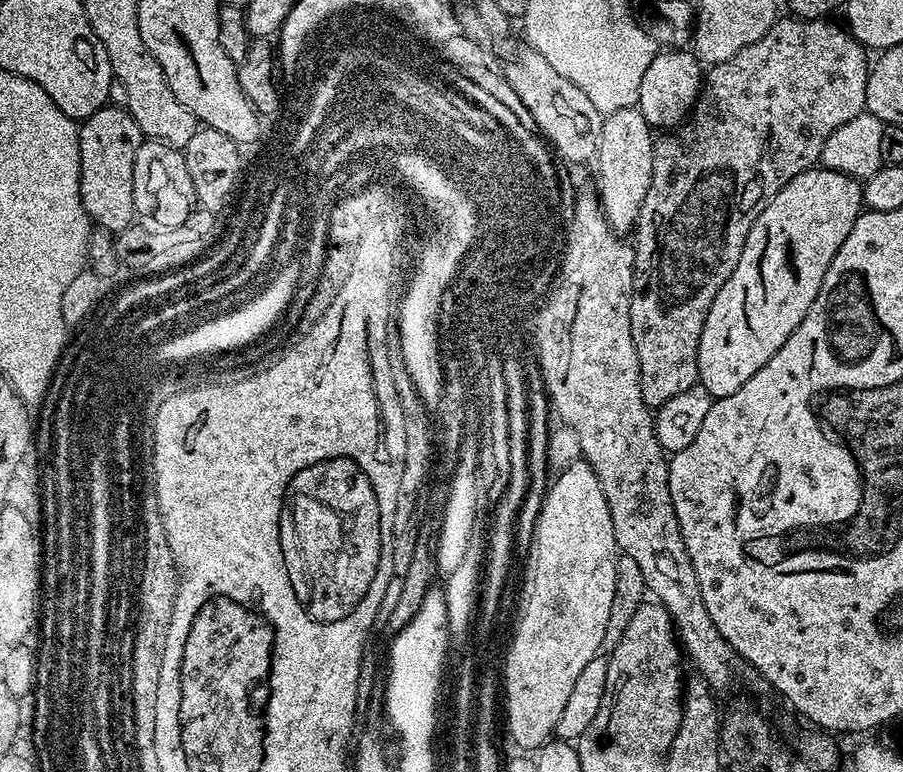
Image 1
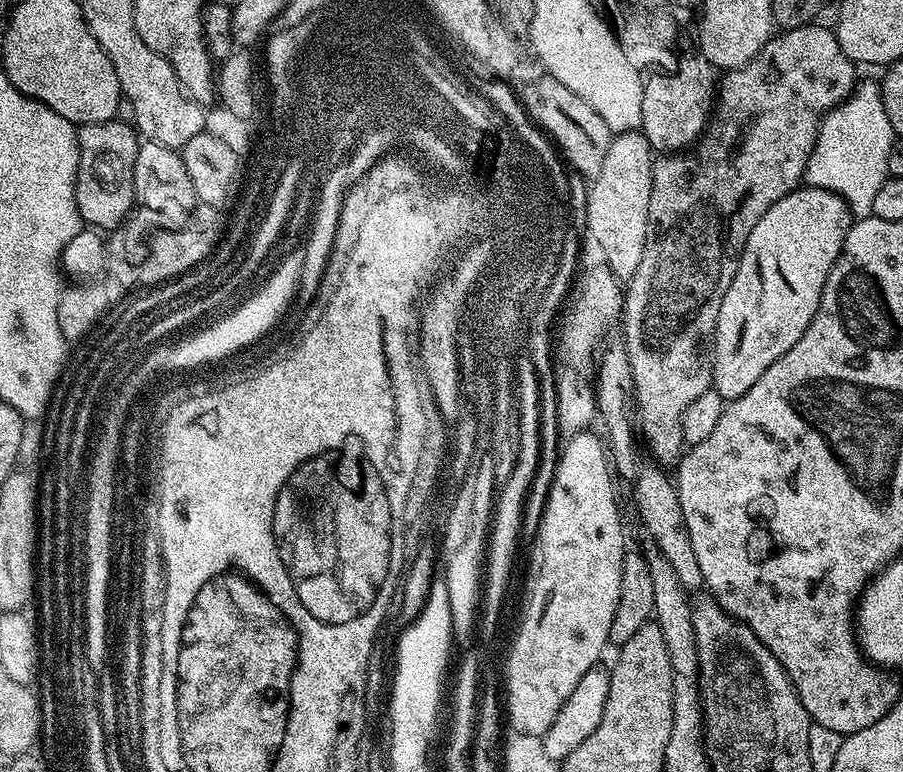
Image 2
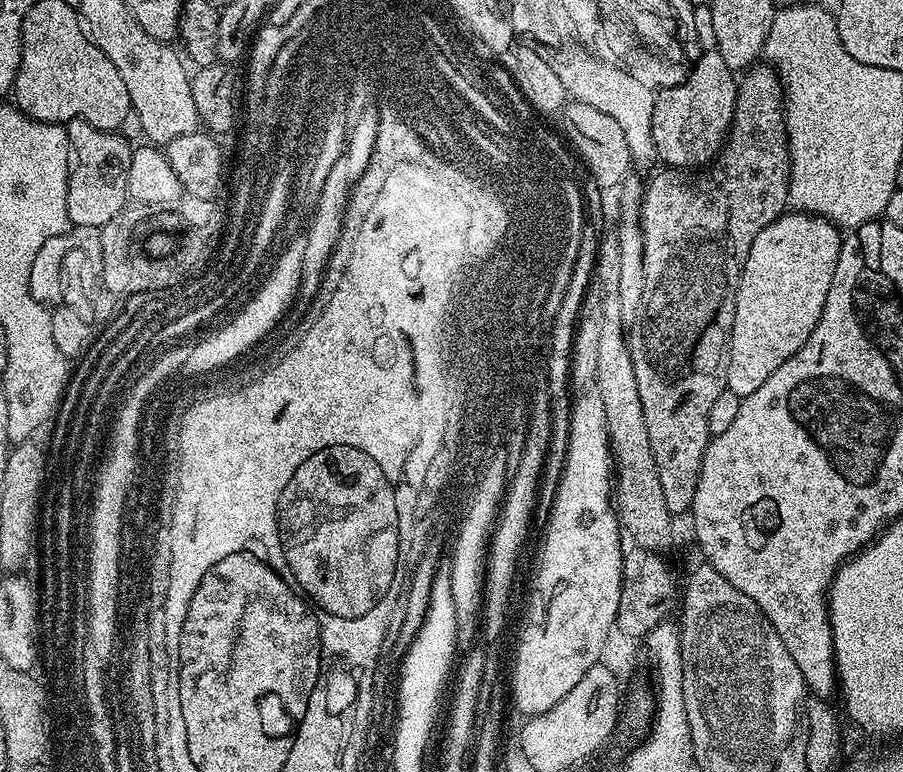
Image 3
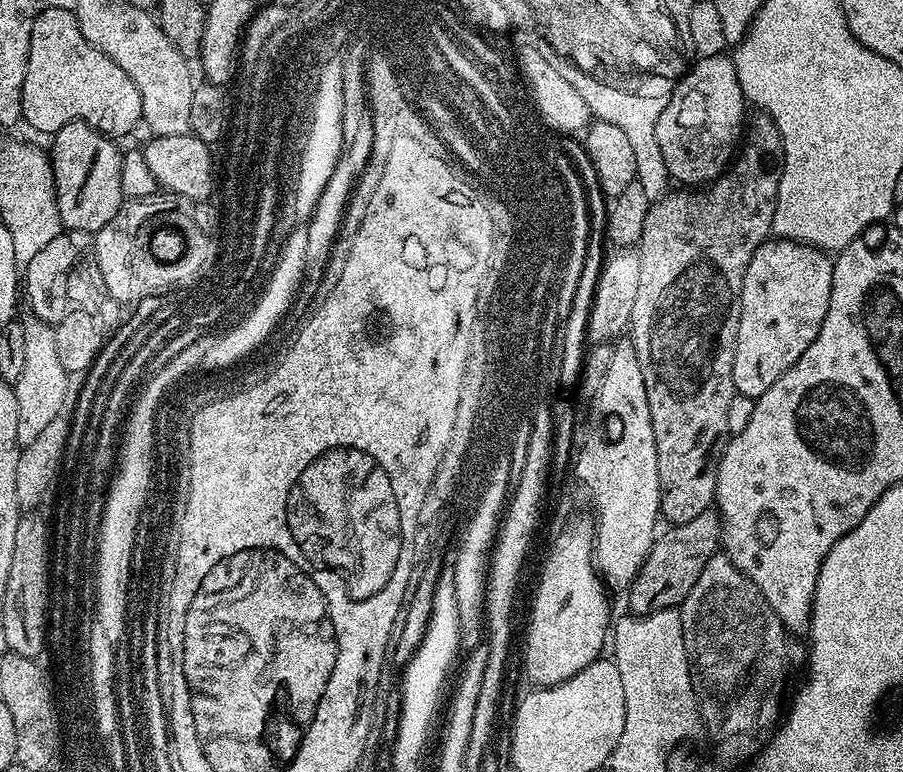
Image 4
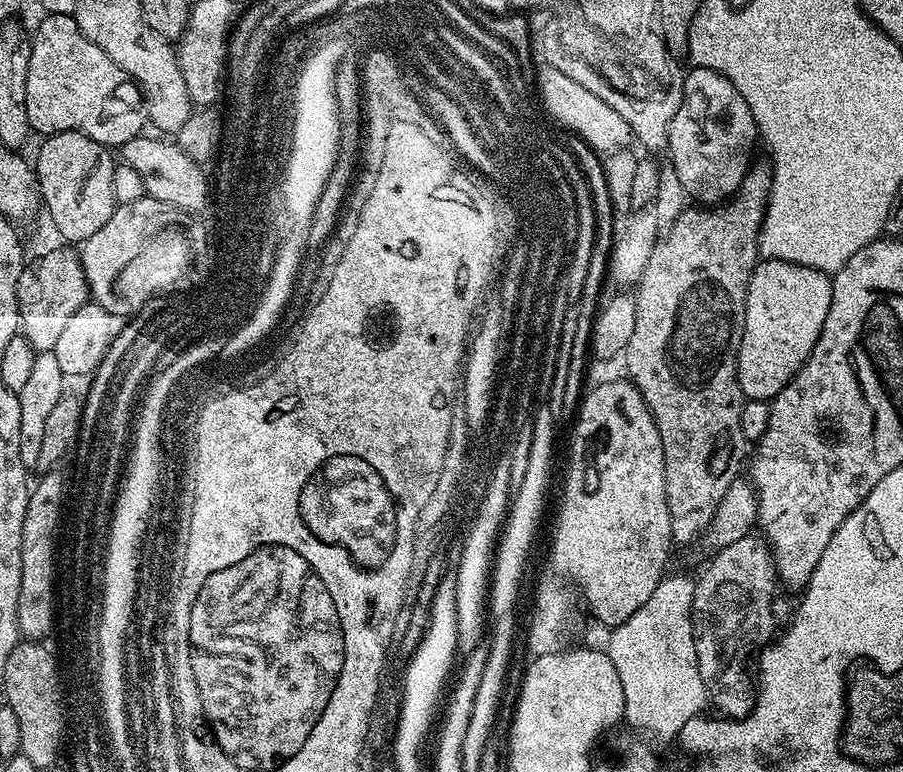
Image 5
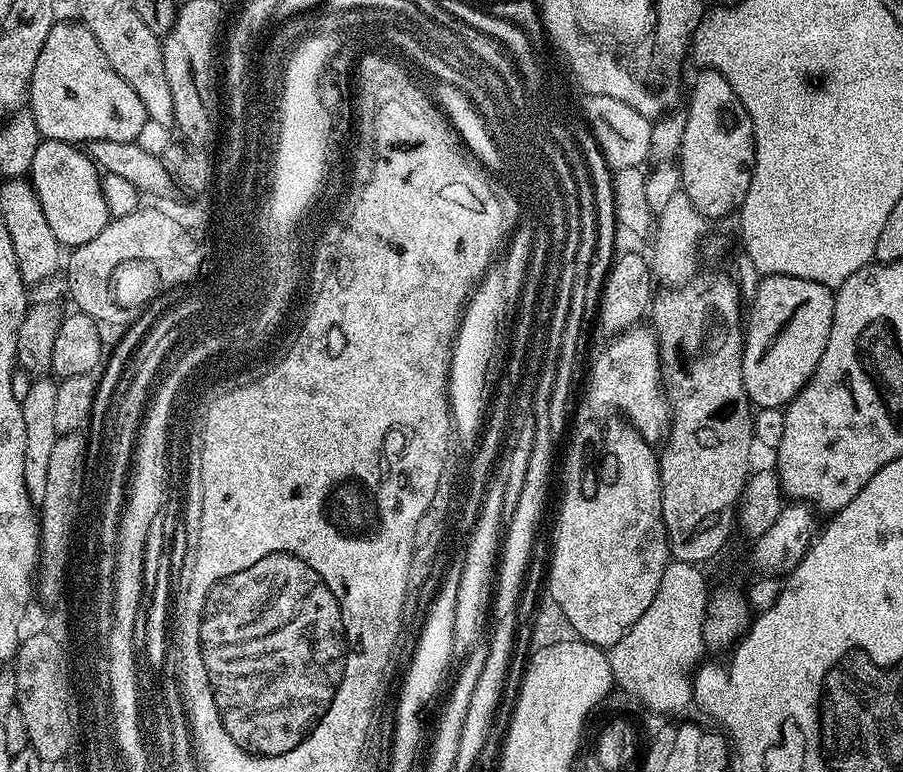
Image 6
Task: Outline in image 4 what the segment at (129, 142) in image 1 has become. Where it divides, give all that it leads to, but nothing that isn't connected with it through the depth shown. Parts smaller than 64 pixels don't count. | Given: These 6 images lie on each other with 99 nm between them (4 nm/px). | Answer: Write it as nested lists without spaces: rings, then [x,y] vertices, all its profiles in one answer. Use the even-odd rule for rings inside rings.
[[[66,122],[51,137],[52,173],[60,223],[65,229],[95,234],[126,203],[122,190],[122,148],[86,122]]]

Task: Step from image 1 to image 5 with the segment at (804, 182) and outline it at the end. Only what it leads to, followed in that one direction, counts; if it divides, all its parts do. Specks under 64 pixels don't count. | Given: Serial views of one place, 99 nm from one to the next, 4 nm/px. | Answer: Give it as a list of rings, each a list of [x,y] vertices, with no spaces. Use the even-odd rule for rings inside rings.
[[[761,259],[757,263],[748,283],[746,318],[738,350],[738,382],[747,399],[770,402],[792,381],[794,374],[798,374],[798,370],[810,358],[822,334],[826,314],[830,314],[831,297],[832,281],[827,272],[819,272],[810,266],[798,266],[794,262],[781,260]]]

